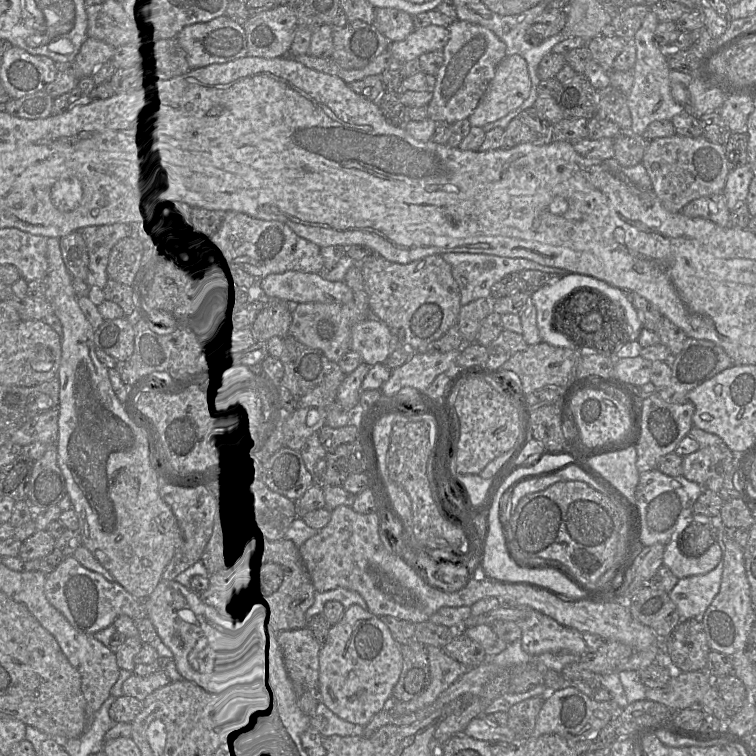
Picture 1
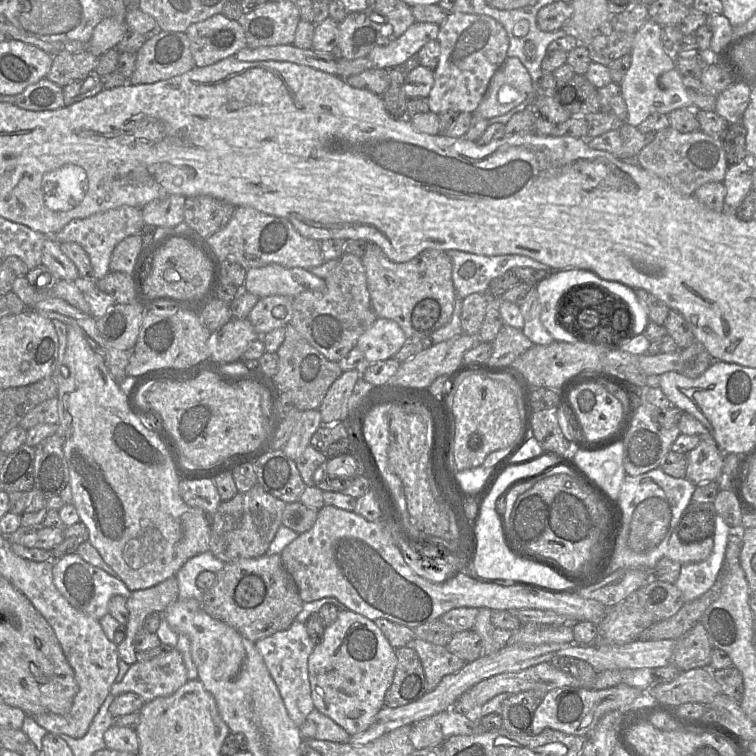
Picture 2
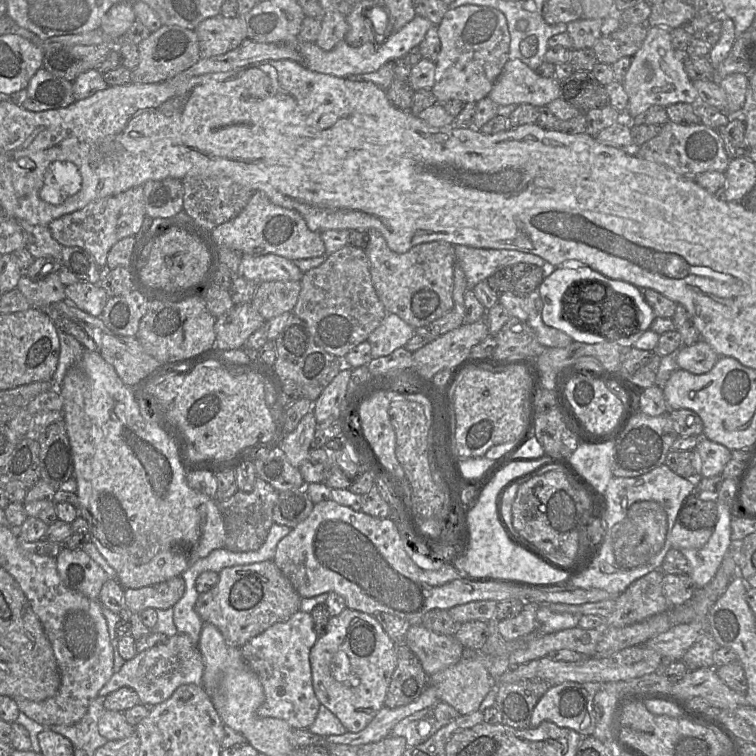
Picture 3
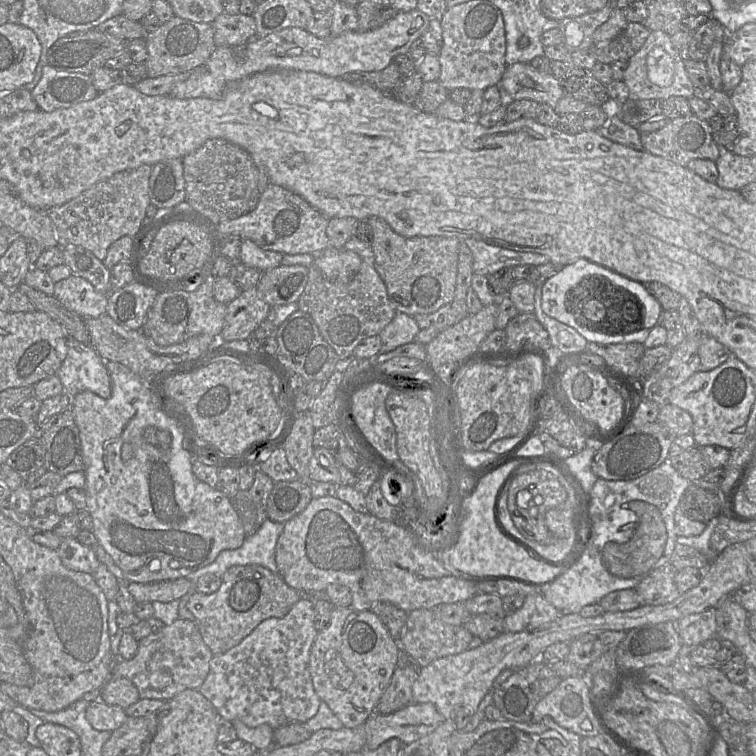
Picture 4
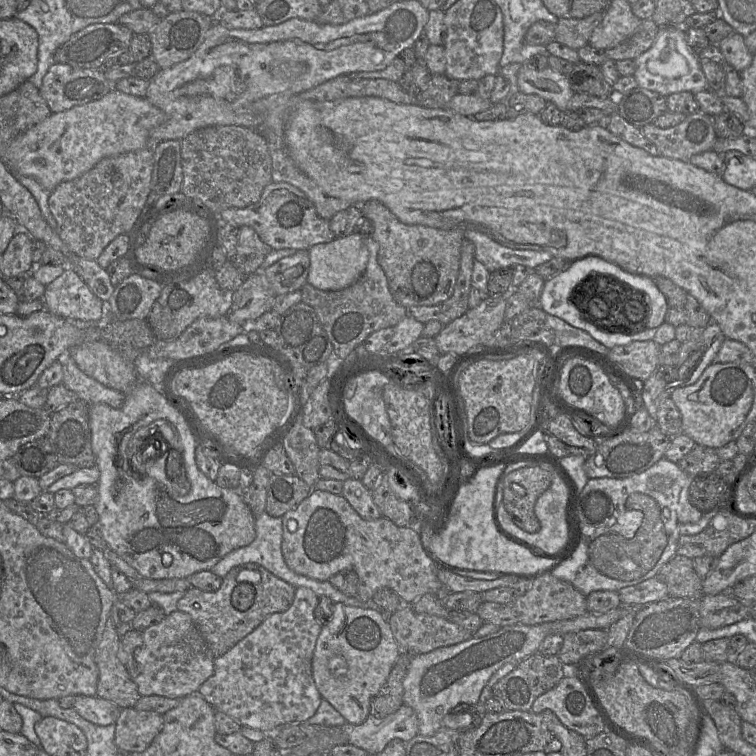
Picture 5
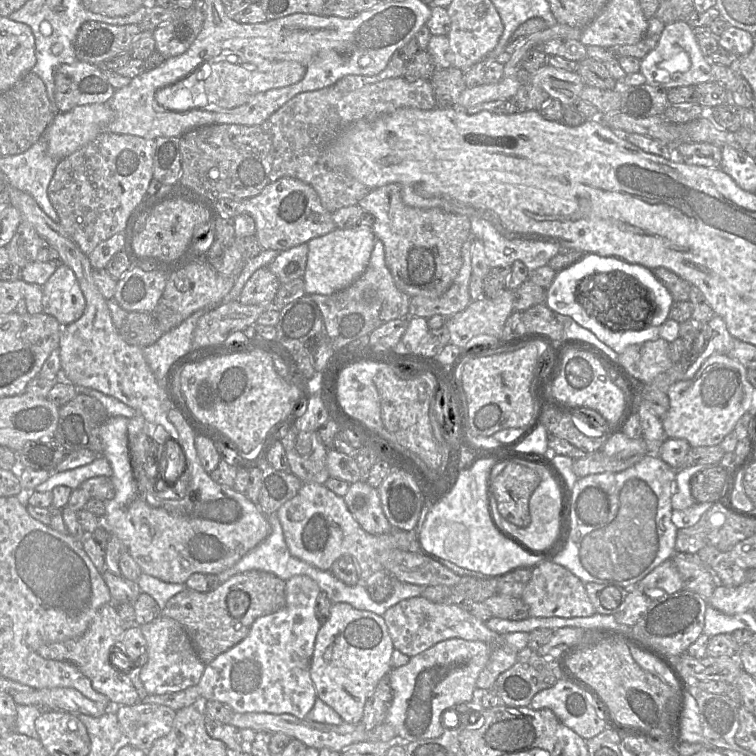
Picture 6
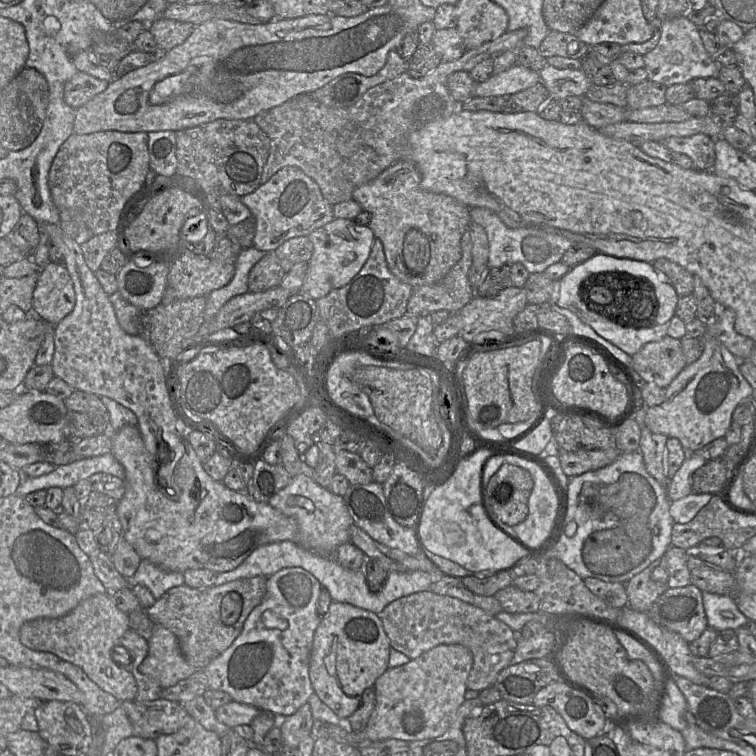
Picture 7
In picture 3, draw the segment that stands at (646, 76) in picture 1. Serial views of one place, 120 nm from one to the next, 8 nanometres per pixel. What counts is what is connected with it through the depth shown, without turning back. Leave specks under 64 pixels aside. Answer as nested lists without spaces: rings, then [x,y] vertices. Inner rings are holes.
[[[648,27],[646,38],[639,50],[632,56],[631,65],[622,84],[628,95],[628,107],[623,113],[626,119],[635,118],[653,105],[667,107],[676,103],[692,104],[698,98],[698,92],[685,71],[681,55],[672,47],[670,30],[665,27]]]

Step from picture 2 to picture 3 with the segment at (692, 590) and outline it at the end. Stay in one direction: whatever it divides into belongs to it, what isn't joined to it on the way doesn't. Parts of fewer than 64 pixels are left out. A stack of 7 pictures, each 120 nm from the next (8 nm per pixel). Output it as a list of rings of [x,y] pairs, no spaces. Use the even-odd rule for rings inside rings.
[[[716,500],[718,521],[709,541],[700,549],[680,550],[690,565],[689,576],[696,589],[706,586],[712,581],[724,557],[733,549],[731,538],[731,520],[728,505]]]

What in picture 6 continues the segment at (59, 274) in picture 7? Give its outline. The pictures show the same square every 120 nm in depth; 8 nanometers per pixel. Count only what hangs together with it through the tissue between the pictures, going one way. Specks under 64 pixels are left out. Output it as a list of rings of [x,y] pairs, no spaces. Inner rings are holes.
[[[67,265],[58,266],[42,285],[42,312],[66,326],[82,316],[85,306],[85,297],[73,270]]]

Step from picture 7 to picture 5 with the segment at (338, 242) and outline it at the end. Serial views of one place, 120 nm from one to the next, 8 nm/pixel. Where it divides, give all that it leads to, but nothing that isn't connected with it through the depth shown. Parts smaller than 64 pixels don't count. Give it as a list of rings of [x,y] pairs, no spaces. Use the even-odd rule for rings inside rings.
[[[358,231],[346,237],[335,237],[331,242],[312,246],[309,252],[309,273],[307,283],[323,291],[339,291],[353,285],[365,272],[369,260],[369,251],[364,243],[365,237]]]

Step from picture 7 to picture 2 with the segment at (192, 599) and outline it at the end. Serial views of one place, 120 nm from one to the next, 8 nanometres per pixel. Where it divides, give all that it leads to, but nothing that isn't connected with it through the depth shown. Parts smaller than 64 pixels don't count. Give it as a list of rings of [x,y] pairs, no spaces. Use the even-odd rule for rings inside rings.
[[[280,554],[241,558],[226,563],[216,575],[215,584],[203,593],[203,610],[254,643],[289,628],[303,608],[304,602]]]

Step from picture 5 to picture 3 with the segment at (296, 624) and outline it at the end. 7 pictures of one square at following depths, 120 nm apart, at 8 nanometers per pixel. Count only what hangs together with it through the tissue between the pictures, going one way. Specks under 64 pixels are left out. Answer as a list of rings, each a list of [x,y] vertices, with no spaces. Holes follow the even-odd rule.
[[[299,610],[287,621],[273,624],[240,648],[244,661],[257,674],[263,687],[265,699],[257,709],[259,717],[282,719],[292,729],[308,729],[314,722],[320,702],[312,686],[309,655],[317,639],[311,614]]]

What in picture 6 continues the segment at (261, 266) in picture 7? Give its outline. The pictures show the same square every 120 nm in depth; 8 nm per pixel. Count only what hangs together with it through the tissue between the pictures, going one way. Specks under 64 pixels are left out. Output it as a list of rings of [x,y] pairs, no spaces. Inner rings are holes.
[[[262,267],[245,283],[238,300],[244,305],[271,303],[280,286],[278,278],[269,268]]]

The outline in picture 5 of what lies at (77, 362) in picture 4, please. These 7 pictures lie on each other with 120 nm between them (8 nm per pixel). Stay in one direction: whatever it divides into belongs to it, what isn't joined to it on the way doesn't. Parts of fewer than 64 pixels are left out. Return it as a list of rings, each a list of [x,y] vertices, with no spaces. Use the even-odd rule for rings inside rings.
[[[70,353],[58,358],[62,366],[62,385],[72,391],[76,397],[89,405],[103,403],[112,408],[123,406],[126,395],[120,391],[108,388],[95,379],[83,373]]]

